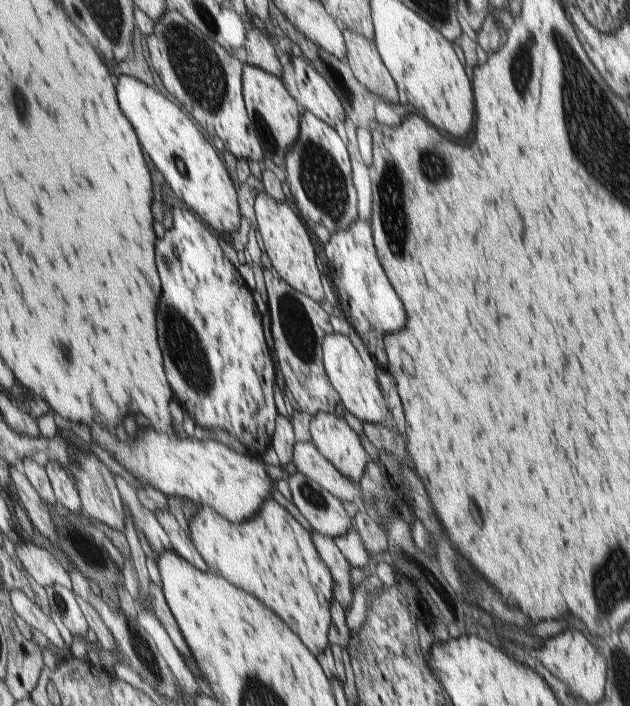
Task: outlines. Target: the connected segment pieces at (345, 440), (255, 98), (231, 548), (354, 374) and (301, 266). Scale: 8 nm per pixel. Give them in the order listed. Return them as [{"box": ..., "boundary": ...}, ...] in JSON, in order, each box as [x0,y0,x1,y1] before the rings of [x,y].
[{"box":[309,412,370,484],"boundary":[[[318,412],[309,425],[316,450],[350,482],[359,484],[367,470],[370,455],[364,450],[360,436],[335,414]]]},{"box":[242,66,300,168],"boundary":[[[242,66],[242,92],[244,92],[244,102],[248,116],[252,124],[260,130],[260,136],[266,140],[270,139],[270,147],[266,148],[269,156],[280,168],[286,164],[285,154],[288,148],[296,142],[298,132],[300,132],[300,112],[298,103],[290,94],[284,84],[272,73],[256,66]]]},{"box":[188,496,334,656],"boundary":[[[271,496],[252,518],[238,524],[232,524],[210,506],[198,509],[188,521],[190,542],[209,570],[223,576],[230,584],[252,592],[258,600],[264,600],[264,604],[278,612],[280,620],[297,633],[316,656],[320,656],[328,644],[326,634],[332,624],[330,607],[334,580],[314,548],[310,532]]]},{"box":[322,333,390,424],"boundary":[[[340,333],[326,334],[322,341],[323,364],[334,390],[346,410],[356,416],[362,423],[384,424],[389,420],[390,412],[384,402],[384,396],[378,388],[378,382],[368,374],[366,366],[356,351],[350,337]]]},{"box":[251,190,325,302],"boundary":[[[265,190],[257,191],[251,203],[255,208],[257,228],[262,236],[266,254],[270,256],[272,266],[280,278],[292,286],[296,292],[306,294],[312,300],[320,302],[325,296],[322,281],[320,281],[322,276],[315,261],[316,248],[314,248],[312,238],[308,234],[306,226],[302,224],[302,220],[298,218],[296,211],[292,210],[290,204],[276,201]]]}]

